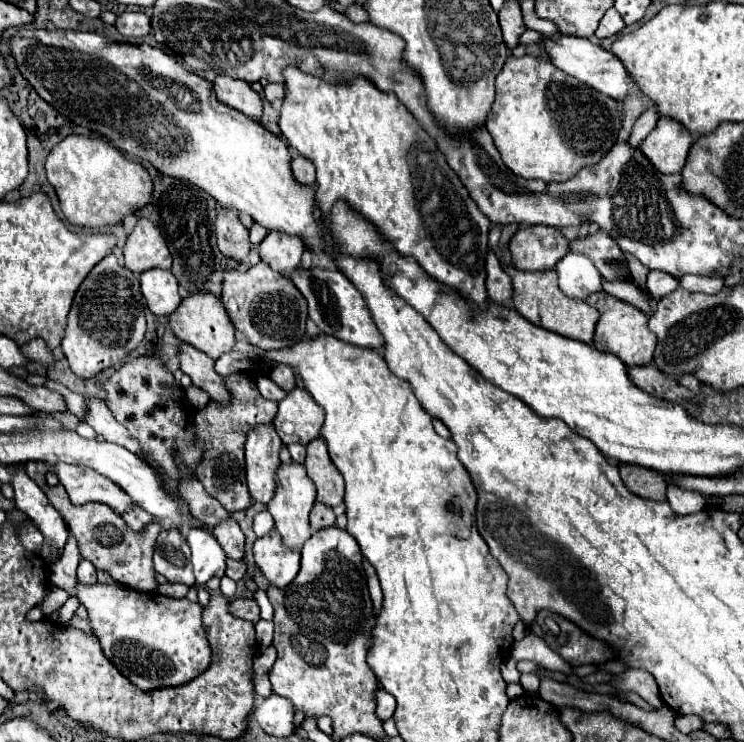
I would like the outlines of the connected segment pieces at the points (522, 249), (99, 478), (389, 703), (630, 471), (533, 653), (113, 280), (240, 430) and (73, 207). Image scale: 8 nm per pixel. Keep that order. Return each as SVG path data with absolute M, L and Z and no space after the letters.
M551 226L521 228L509 242L511 264L525 272L553 270L557 260L569 252L561 230Z
M47 464L47 468L55 468L59 482L65 486L73 504L101 502L111 506L117 514L125 514L133 506L137 506L131 496L117 486L107 476L93 472L91 468L81 468L73 464Z
M383 688L375 690L375 702L377 702L375 714L377 714L379 720L387 720L387 718L393 716L393 712L395 712L395 698L389 692L385 692Z
M619 464L619 474L629 492L655 502L665 500L667 480L659 472L637 464Z
M527 634L521 642L515 642L511 648L511 656L517 660L533 660L547 670L571 674L571 666L551 648L547 648L547 644L535 634Z
M113 254L105 256L75 294L61 350L69 368L79 378L93 378L123 360L145 336L145 300L139 290L139 276L117 264Z
M243 372L225 376L225 388L233 396L229 408L219 406L215 400L209 400L209 404L193 418L195 438L205 444L201 464L197 466L197 478L213 498L217 498L225 508L229 508L229 512L237 512L251 506L243 460L243 444L247 440L247 432L257 424L265 424L265 420L273 420L277 414L277 404L265 400L257 390L255 380Z
M71 134L61 140L45 162L47 178L53 184L61 210L69 224L81 228L115 226L125 216L147 206L153 196L153 182L149 172L133 160L127 160L115 146L103 138L89 138Z

